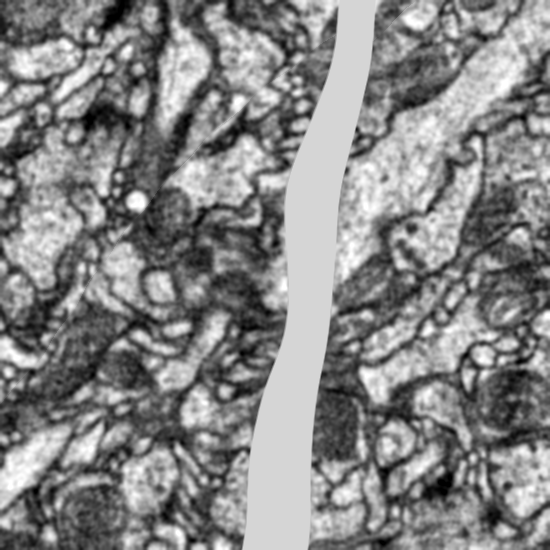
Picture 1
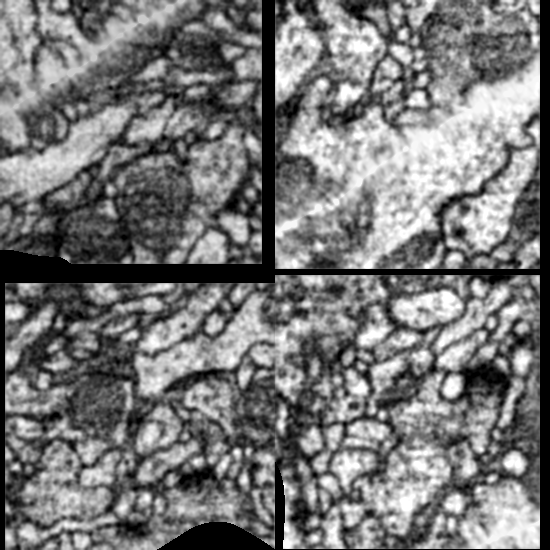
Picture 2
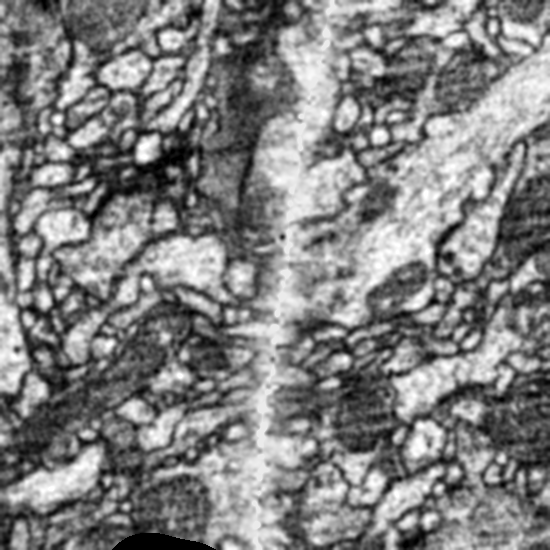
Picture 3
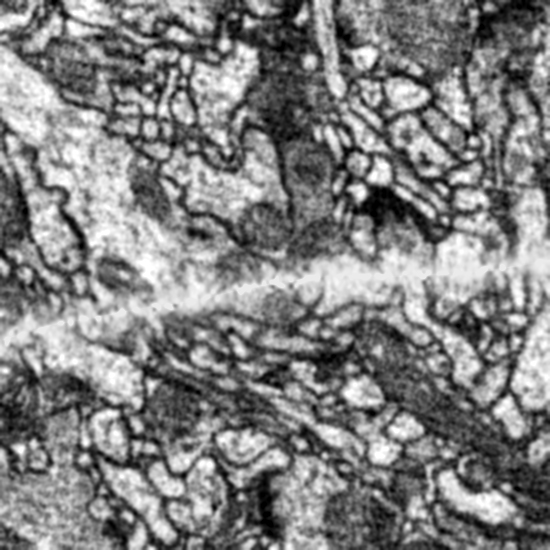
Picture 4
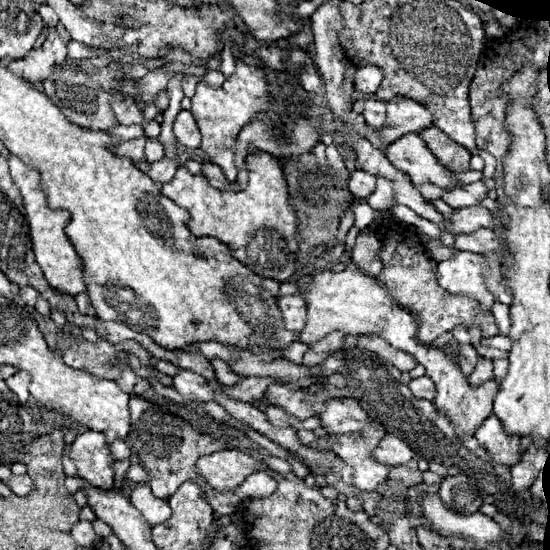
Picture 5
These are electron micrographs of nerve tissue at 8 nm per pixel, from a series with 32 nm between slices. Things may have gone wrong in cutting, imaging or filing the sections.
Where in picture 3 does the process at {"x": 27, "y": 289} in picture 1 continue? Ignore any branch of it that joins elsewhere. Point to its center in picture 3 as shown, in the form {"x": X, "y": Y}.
{"x": 74, "y": 302}

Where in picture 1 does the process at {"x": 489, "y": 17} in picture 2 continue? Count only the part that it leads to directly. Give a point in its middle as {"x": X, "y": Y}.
{"x": 384, "y": 70}

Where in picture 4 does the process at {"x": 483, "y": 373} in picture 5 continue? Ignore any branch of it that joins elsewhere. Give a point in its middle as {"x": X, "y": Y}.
{"x": 500, "y": 348}

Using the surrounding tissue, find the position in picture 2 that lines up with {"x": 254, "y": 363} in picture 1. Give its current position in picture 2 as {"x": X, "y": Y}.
{"x": 74, "y": 354}

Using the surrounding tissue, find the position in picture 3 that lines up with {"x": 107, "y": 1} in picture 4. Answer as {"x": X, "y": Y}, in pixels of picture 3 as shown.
{"x": 428, "y": 10}

